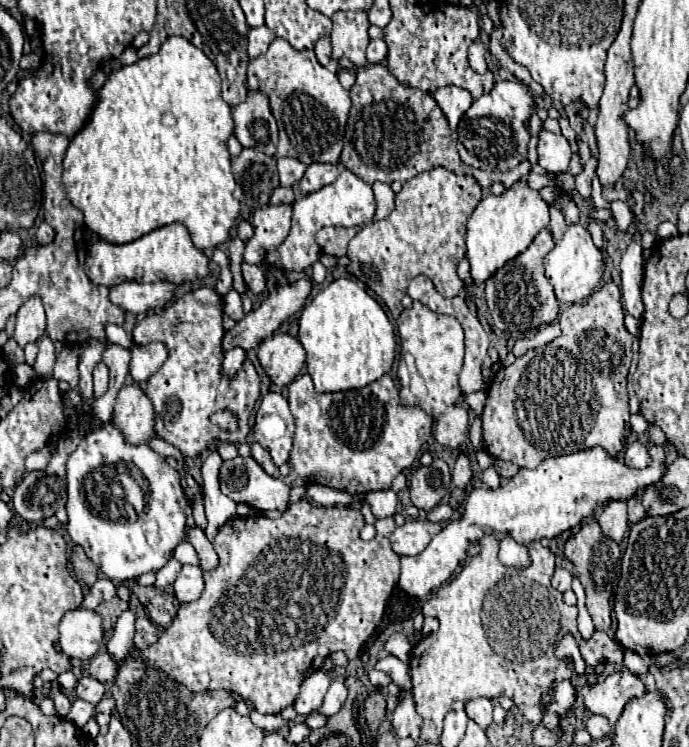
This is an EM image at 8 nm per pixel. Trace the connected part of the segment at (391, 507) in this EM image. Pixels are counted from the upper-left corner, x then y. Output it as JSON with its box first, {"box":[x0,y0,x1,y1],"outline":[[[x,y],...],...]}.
{"box":[364,489,398,517],"outline":[[[386,489],[386,491],[370,491],[364,497],[370,503],[370,509],[374,513],[374,517],[392,517],[396,513],[396,505],[398,505],[398,497],[394,491]]]}

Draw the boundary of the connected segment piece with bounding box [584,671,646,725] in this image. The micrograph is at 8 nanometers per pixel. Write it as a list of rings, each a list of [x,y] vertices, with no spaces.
[[[616,671],[608,675],[604,681],[590,687],[584,697],[584,705],[590,713],[602,715],[614,725],[622,715],[628,701],[638,699],[646,693],[642,681],[630,671]]]

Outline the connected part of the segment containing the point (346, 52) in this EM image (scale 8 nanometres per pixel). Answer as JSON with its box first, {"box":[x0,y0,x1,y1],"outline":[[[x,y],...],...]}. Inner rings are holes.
{"box":[330,11,370,65],"outline":[[[338,11],[332,17],[334,27],[330,33],[332,39],[332,57],[340,61],[342,57],[350,59],[354,65],[366,63],[366,45],[370,41],[364,11]]]}

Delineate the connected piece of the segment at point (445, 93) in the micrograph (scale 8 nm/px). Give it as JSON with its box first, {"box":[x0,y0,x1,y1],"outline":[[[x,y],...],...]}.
{"box":[434,85,472,129],"outline":[[[454,85],[446,87],[446,89],[436,89],[434,99],[438,103],[438,107],[442,109],[442,113],[446,115],[450,129],[456,129],[460,117],[468,111],[468,107],[472,105],[472,97],[468,91],[458,89]]]}

